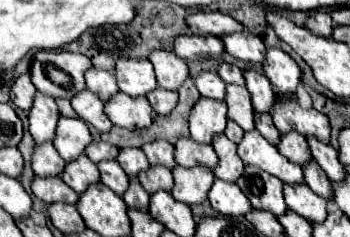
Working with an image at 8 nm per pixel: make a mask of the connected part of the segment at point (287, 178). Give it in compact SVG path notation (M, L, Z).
M256 129L246 131L240 145L238 145L238 155L246 165L258 165L262 171L278 177L282 183L302 183L302 167L288 161L280 151L268 143Z

